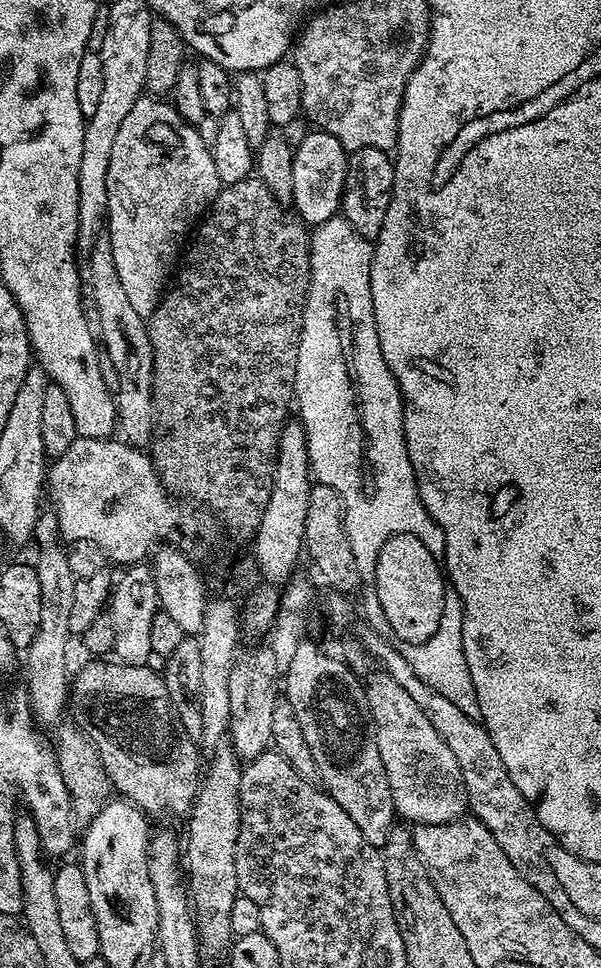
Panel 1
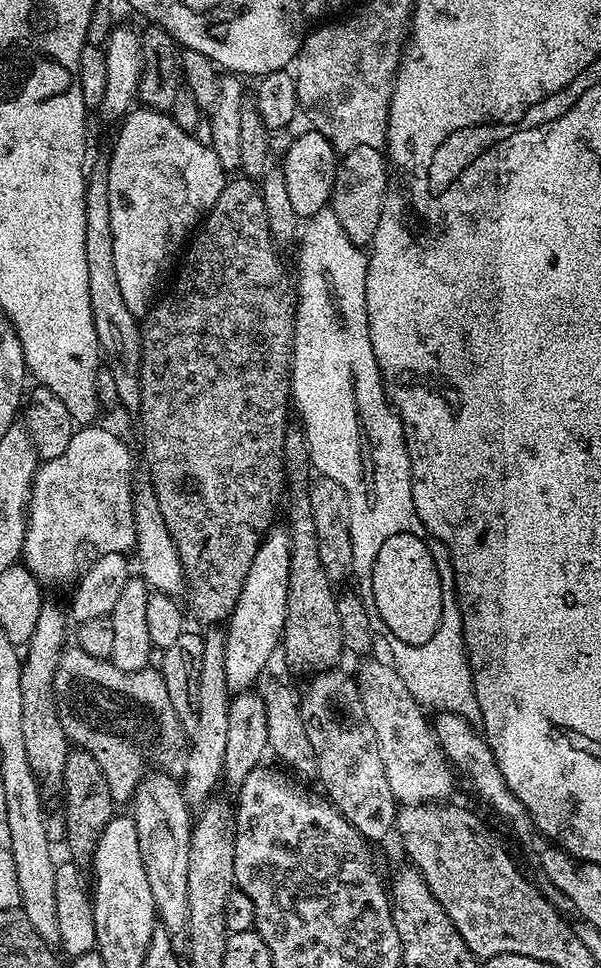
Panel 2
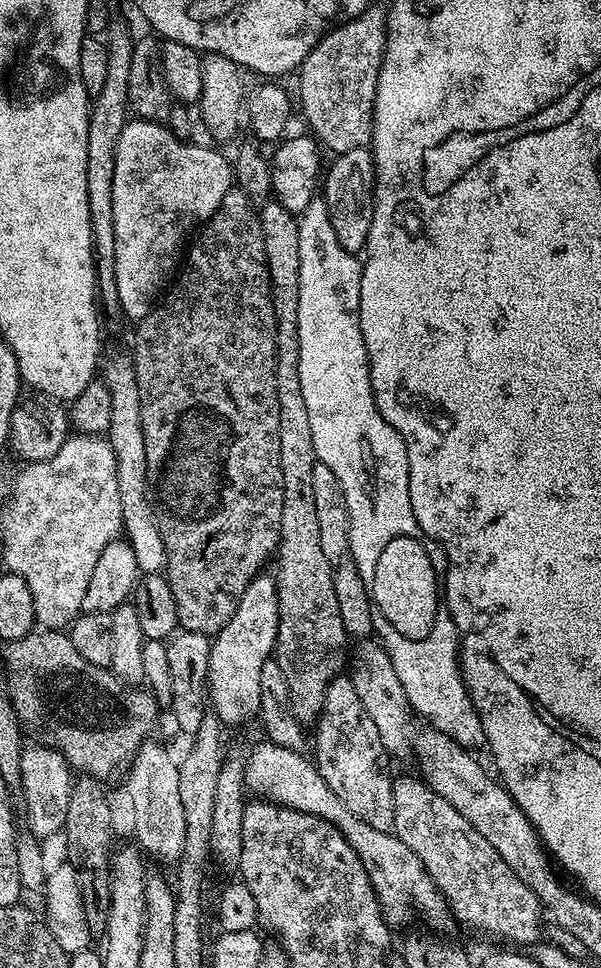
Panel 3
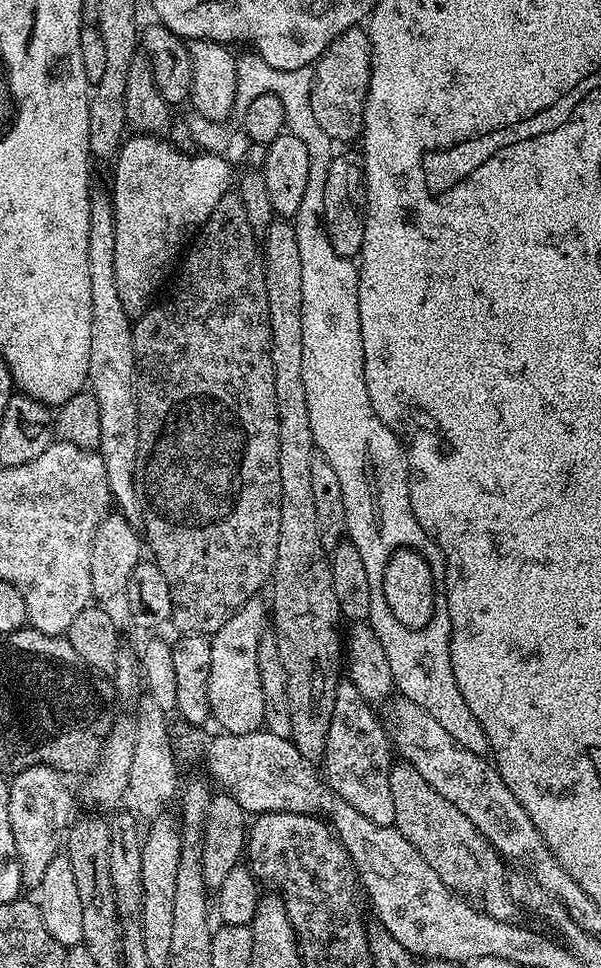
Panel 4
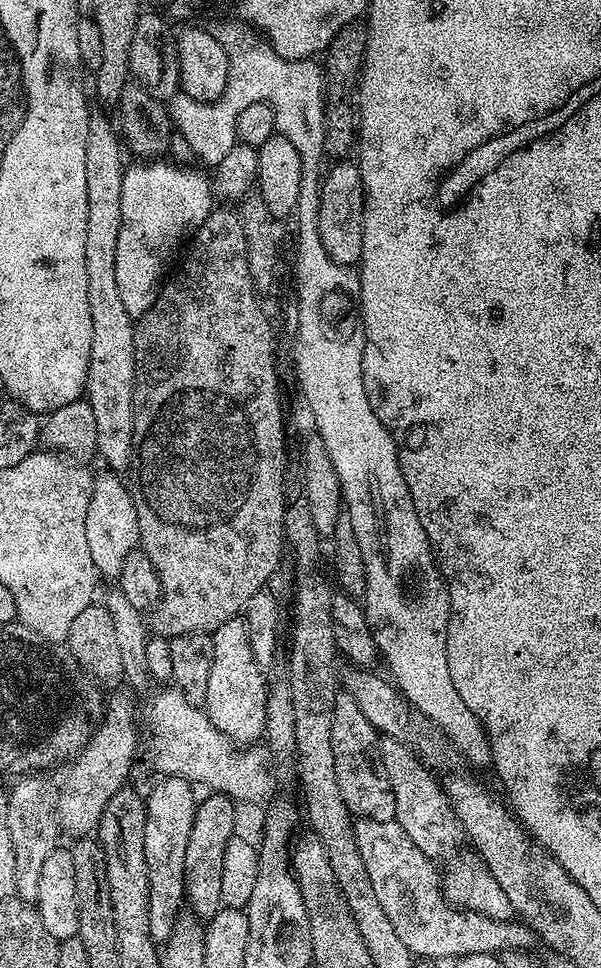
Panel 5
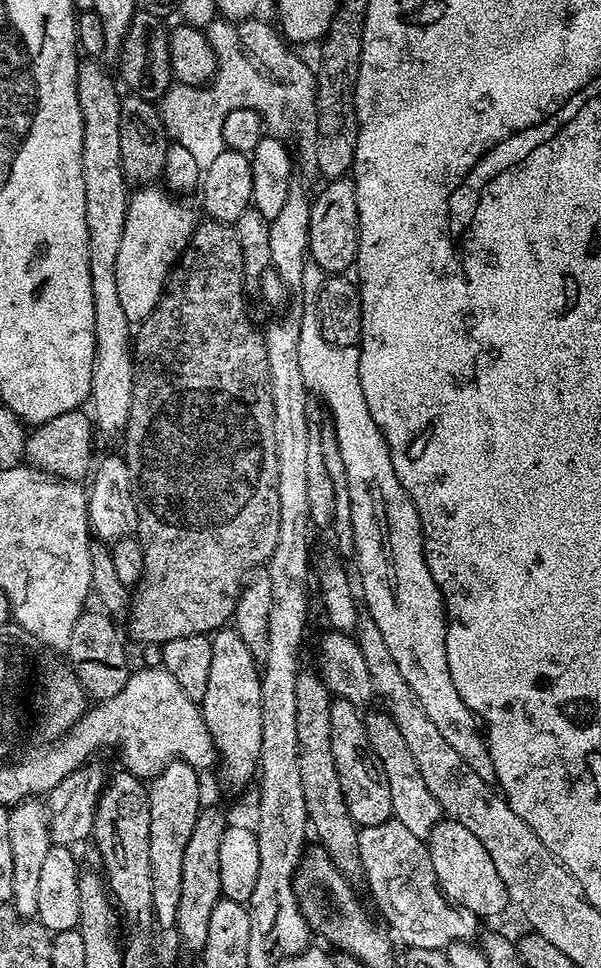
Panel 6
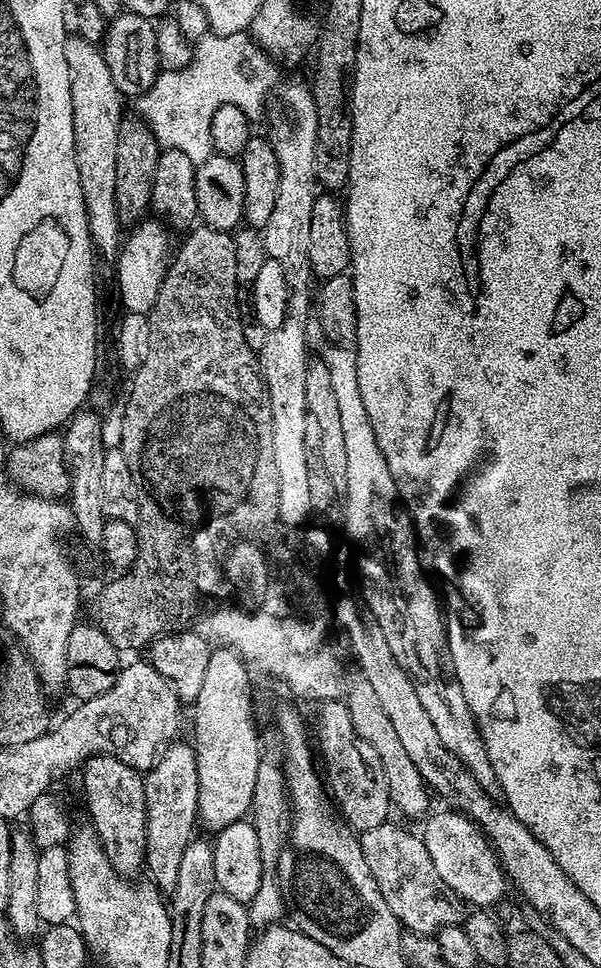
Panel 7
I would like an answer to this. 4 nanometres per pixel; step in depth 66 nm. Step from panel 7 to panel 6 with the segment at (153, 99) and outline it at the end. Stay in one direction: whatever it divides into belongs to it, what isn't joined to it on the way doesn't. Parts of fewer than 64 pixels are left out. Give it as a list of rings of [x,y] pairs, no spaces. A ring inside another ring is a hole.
[[[218,18],[210,22],[207,28],[208,41],[216,55],[216,75],[211,81],[195,88],[189,84],[173,83],[172,87],[160,97],[158,107],[160,117],[168,131],[169,141],[186,146],[188,151],[201,166],[207,165],[212,157],[224,151],[224,123],[226,114],[235,108],[249,108],[259,112],[264,120],[267,135],[285,142],[296,140],[295,151],[298,164],[304,167],[308,176],[318,173],[318,114],[316,113],[316,73],[313,65],[307,64],[300,56],[291,52],[283,35],[264,20],[249,18],[246,20],[229,20]]]

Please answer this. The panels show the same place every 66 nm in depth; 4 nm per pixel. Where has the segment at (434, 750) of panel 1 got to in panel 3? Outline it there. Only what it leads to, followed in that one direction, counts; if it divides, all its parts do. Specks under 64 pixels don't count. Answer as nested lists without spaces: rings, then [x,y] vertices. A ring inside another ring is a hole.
[[[369,638],[359,641],[351,649],[350,679],[362,706],[366,706],[366,714],[370,714],[370,719],[374,721],[384,749],[393,757],[402,755],[407,748],[409,751],[414,744],[414,713],[408,705],[406,690],[402,690],[402,682],[398,682],[398,674],[394,674],[394,662],[390,662],[383,643]]]

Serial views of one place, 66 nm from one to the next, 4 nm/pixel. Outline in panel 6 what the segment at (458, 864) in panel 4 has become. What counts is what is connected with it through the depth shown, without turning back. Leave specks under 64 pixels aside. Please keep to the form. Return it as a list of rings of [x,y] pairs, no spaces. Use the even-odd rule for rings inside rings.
[[[387,711],[367,713],[364,716],[366,738],[370,738],[370,746],[374,754],[382,762],[386,770],[386,782],[390,782],[390,802],[395,820],[402,822],[410,834],[427,838],[442,819],[440,804],[430,794],[430,786],[426,786],[426,778],[422,778],[422,770],[418,770],[418,762],[414,762],[414,754],[410,754],[410,746],[406,746],[406,738],[402,738],[402,730],[392,721]]]

